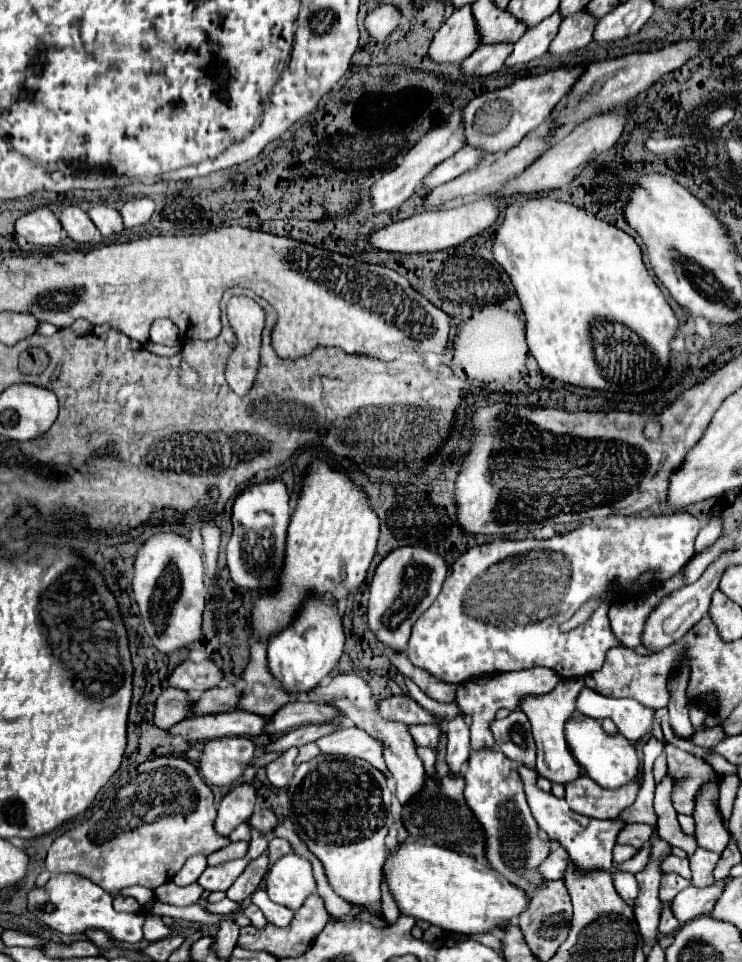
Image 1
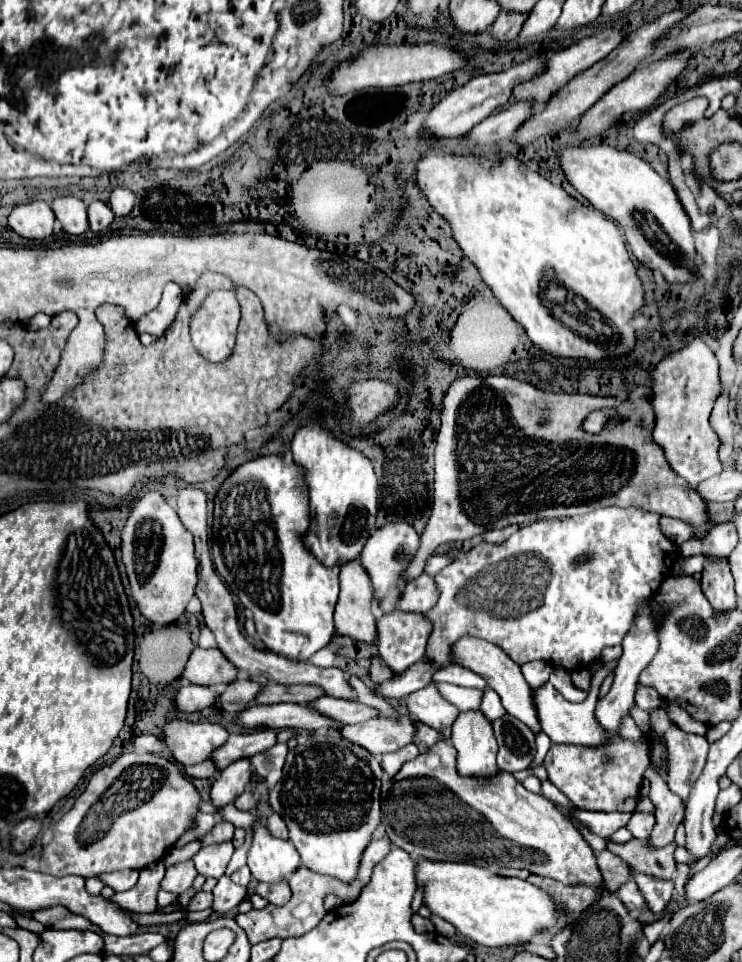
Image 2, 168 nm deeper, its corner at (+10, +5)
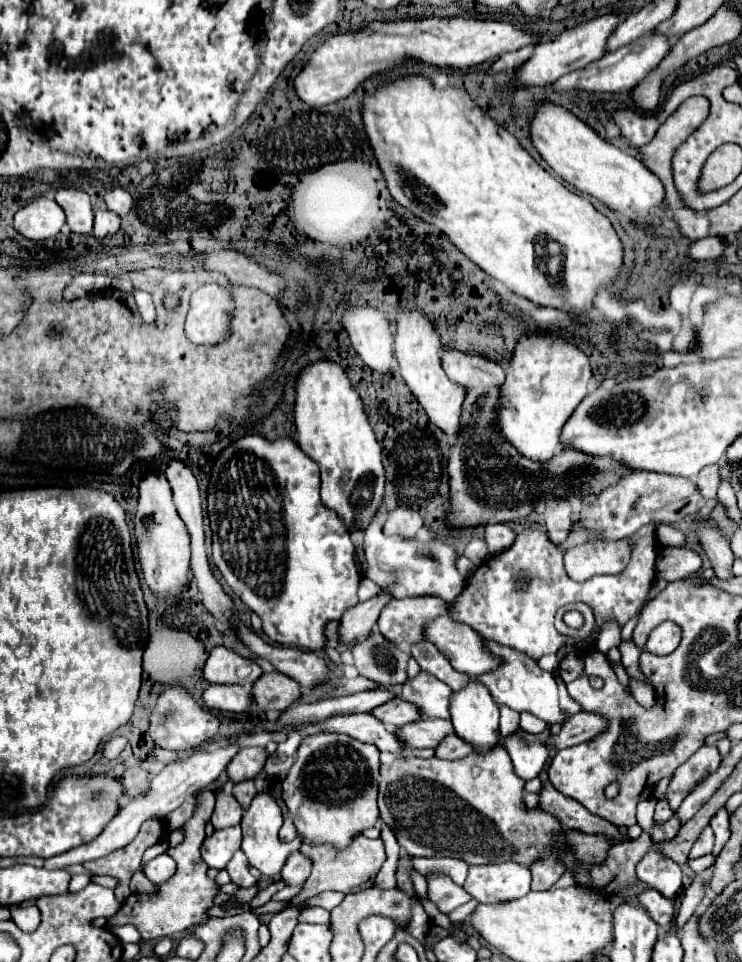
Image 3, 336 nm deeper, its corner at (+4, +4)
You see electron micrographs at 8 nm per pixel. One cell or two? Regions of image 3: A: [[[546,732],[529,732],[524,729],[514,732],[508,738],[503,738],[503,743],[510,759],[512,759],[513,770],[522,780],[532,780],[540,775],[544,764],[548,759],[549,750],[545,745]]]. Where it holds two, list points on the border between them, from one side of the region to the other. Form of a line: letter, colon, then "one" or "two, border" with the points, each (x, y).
A: one

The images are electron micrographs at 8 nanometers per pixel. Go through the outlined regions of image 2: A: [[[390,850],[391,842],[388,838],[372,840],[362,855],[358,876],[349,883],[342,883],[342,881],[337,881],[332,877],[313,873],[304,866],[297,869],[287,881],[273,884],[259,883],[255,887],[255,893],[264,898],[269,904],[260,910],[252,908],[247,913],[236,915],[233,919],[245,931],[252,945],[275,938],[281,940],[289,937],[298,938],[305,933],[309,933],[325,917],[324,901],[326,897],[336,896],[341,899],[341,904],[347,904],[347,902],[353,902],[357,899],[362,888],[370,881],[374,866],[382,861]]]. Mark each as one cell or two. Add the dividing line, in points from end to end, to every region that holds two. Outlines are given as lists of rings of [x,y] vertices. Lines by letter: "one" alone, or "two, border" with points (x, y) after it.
A: two, border (287, 881), (290, 890), (289, 899), (281, 905), (268, 904)

